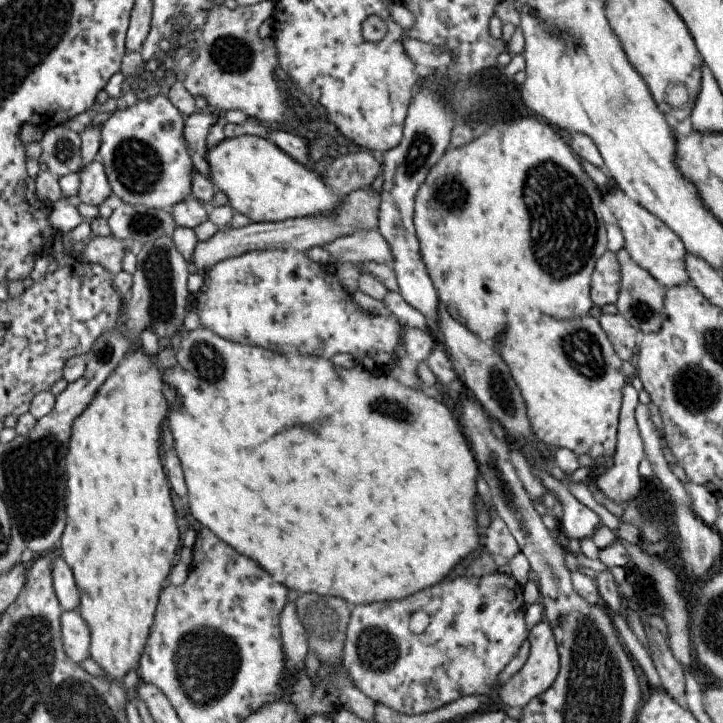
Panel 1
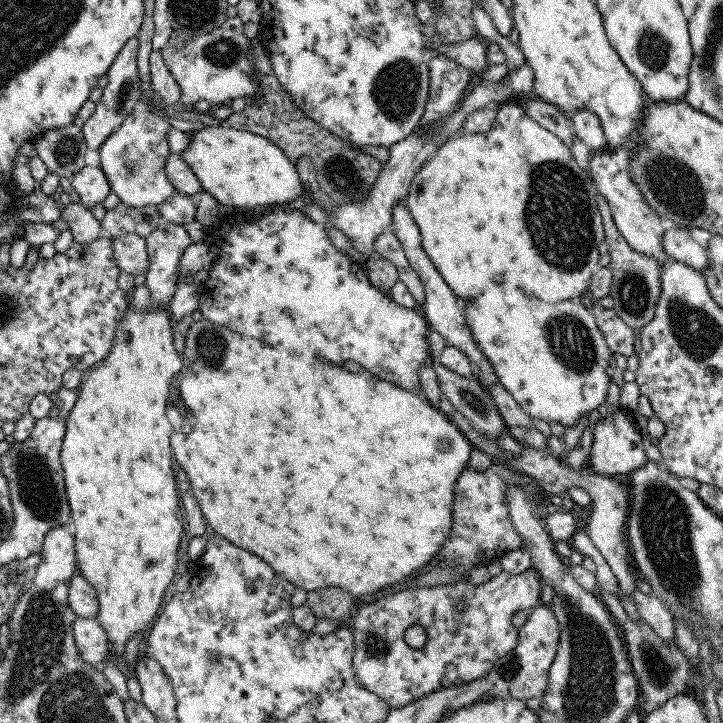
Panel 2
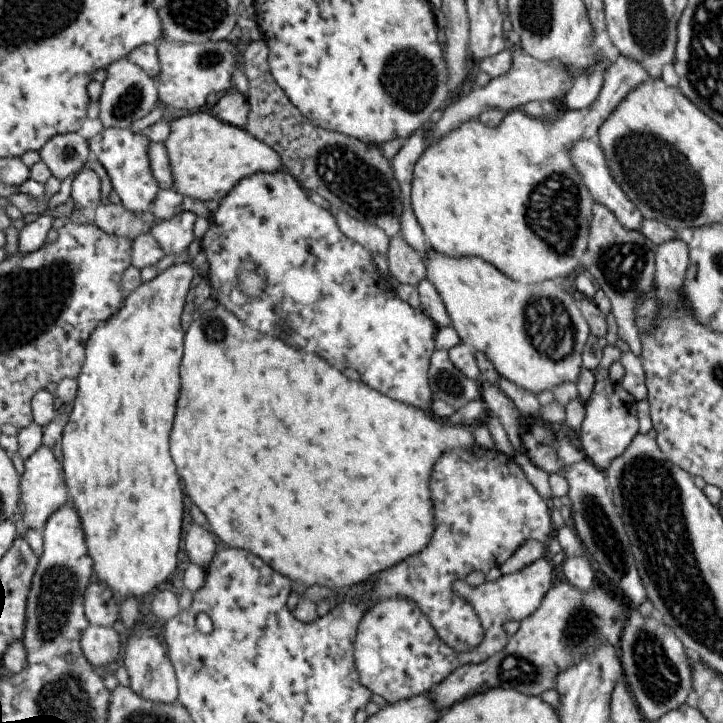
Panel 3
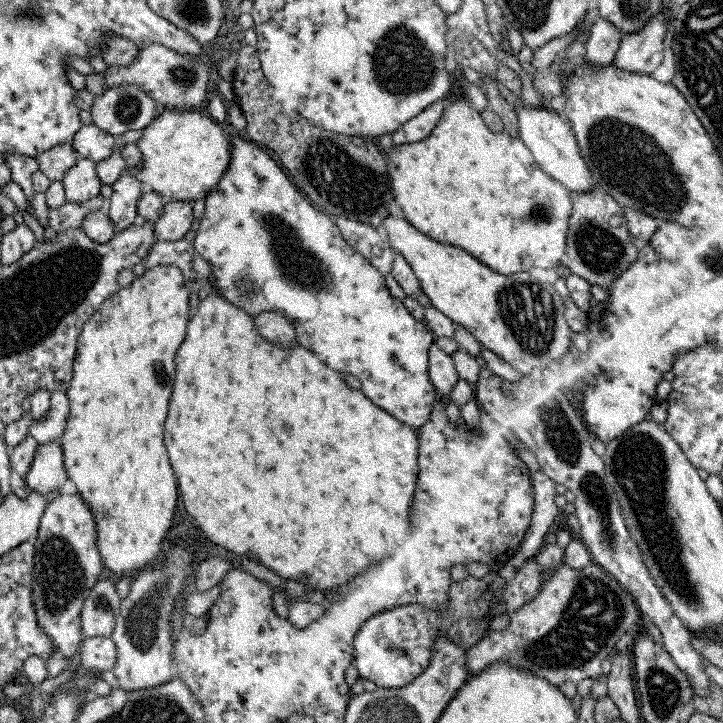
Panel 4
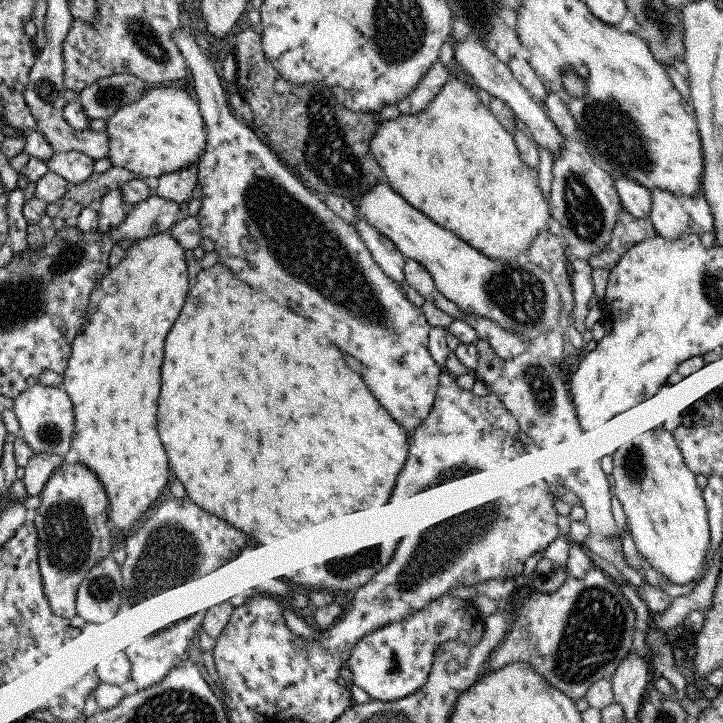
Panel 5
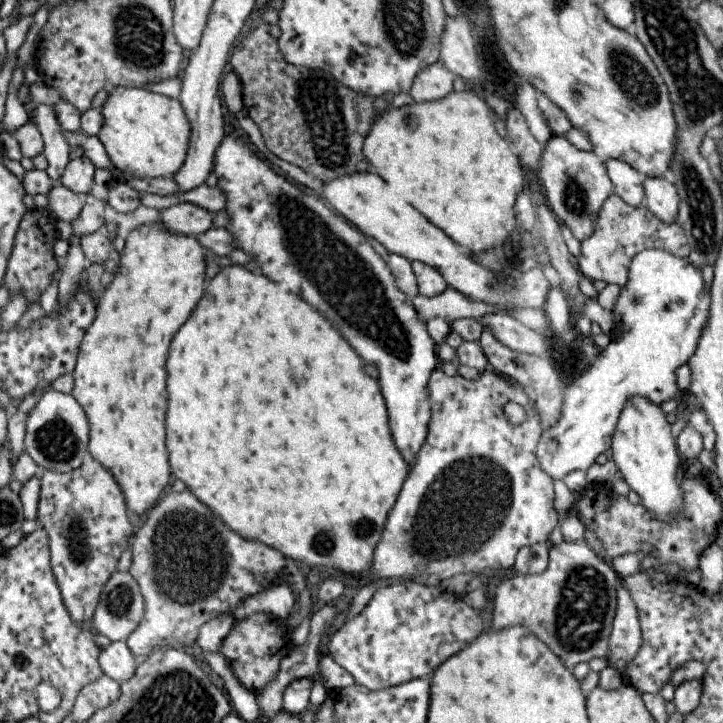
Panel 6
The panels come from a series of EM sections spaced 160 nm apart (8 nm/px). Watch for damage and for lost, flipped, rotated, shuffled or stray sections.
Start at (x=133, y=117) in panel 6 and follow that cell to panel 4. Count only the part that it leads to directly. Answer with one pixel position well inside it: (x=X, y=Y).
(x=184, y=154)

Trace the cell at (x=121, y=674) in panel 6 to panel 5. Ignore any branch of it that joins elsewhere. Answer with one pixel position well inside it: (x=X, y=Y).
(x=111, y=668)

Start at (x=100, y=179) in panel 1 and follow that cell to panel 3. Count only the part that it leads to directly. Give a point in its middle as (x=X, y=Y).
(x=86, y=190)

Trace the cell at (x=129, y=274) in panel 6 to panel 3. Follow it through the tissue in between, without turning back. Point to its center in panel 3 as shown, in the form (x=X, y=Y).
(x=116, y=463)

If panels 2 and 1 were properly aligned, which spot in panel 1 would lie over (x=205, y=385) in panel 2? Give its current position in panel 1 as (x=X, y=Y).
(x=205, y=385)

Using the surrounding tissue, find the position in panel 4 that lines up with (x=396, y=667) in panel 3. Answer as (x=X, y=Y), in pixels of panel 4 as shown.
(x=400, y=663)

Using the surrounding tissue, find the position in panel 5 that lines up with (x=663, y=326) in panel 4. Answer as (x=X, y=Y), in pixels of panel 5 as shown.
(x=656, y=324)

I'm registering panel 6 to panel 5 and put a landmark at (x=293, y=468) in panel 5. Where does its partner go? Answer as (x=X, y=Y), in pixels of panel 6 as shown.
(x=302, y=485)

